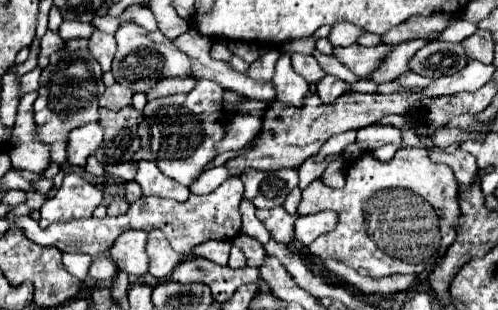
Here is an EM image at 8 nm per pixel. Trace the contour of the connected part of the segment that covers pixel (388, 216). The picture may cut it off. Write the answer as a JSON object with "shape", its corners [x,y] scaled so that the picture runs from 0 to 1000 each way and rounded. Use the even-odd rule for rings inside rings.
{"shape":[[[811,471],[783,523],[763,523],[743,490],[727,490],[723,510],[699,523],[695,600],[687,613],[655,600],[643,574],[622,587],[618,606],[606,613],[598,690],[639,690],[647,677],[675,684],[675,735],[639,761],[618,794],[622,813],[643,832],[671,832],[723,890],[755,897],[787,884],[787,839],[827,852],[859,845],[876,819],[884,774],[888,800],[912,781],[912,716],[924,697],[916,632],[920,587],[896,529],[871,529],[855,477]],[[880,690],[888,690],[888,768],[880,768]]]}

